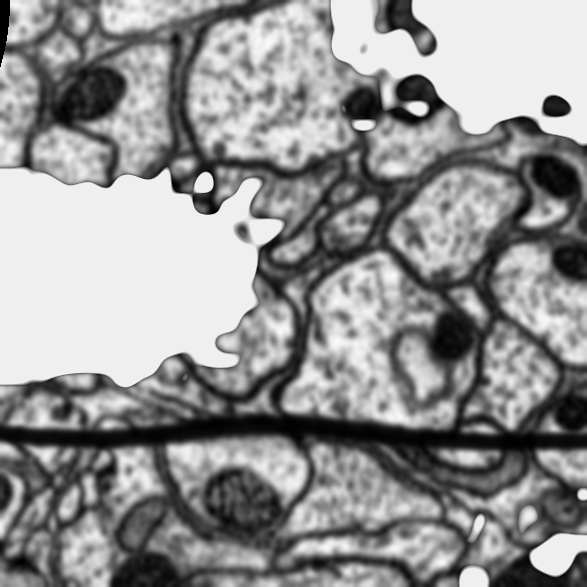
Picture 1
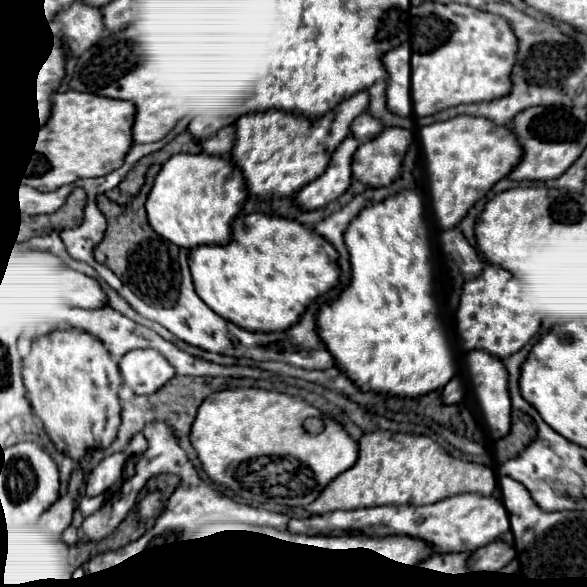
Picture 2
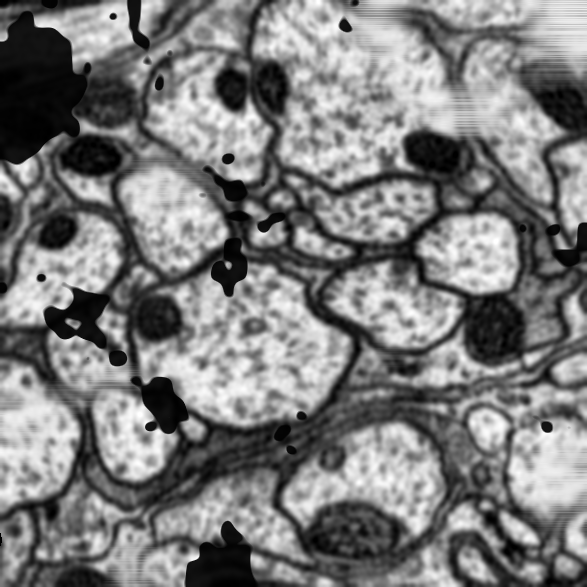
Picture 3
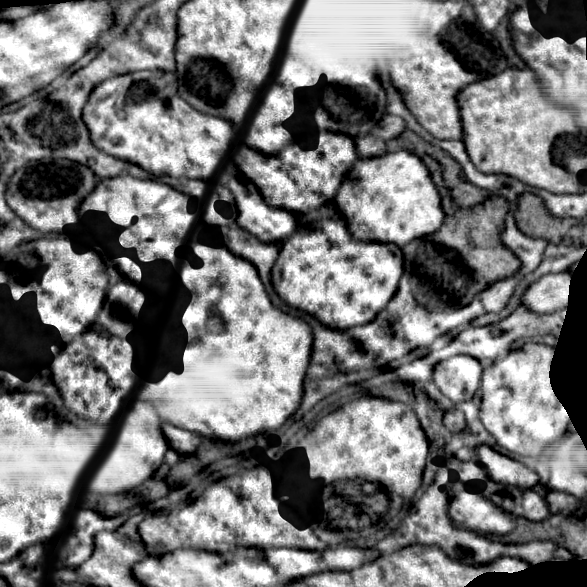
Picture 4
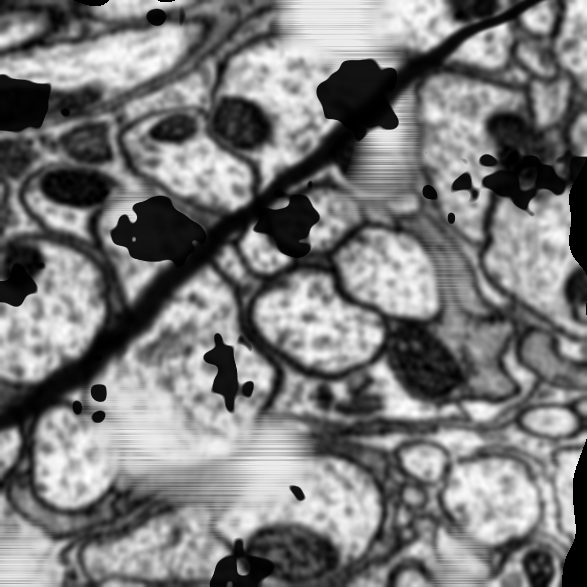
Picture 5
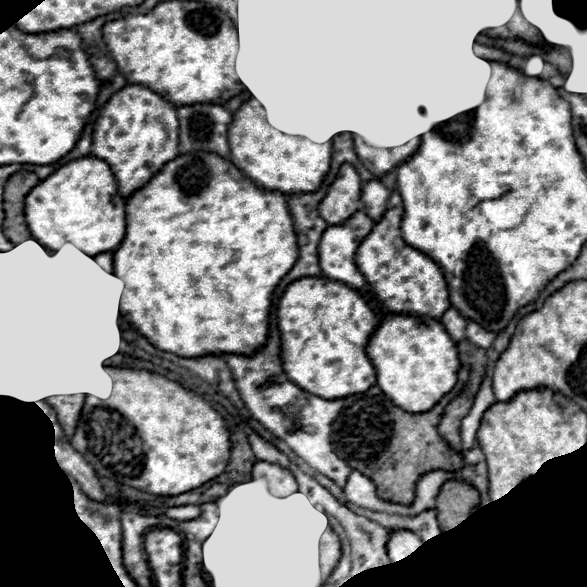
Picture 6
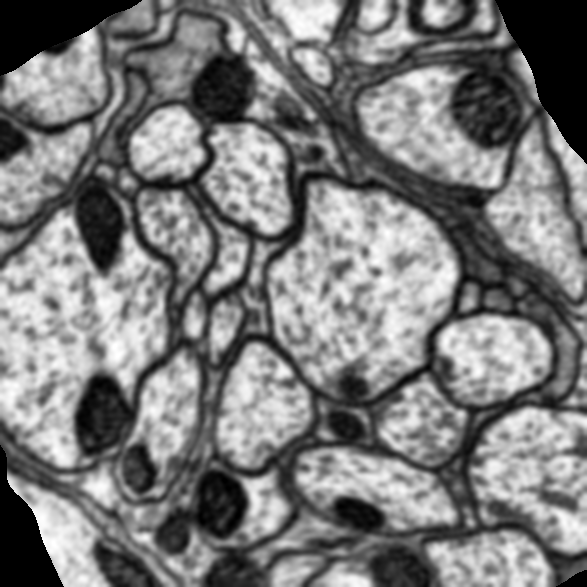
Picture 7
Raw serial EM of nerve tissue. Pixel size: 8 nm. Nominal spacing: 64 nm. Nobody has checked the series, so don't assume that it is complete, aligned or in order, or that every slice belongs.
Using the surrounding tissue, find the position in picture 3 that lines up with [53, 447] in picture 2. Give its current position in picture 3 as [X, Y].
[571, 507]

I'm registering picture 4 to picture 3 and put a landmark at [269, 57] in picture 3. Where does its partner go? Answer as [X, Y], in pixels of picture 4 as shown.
[194, 58]

